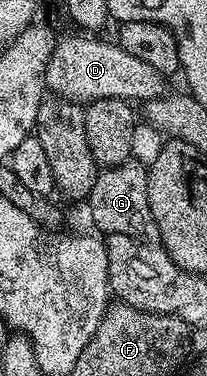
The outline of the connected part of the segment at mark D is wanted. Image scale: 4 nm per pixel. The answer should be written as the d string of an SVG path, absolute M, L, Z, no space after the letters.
M75 33L72 39L60 38L47 67L46 90L60 99L86 105L99 98L119 98L128 101L157 99L164 94L165 77L145 61L125 53L118 42L106 43L103 37L88 37Z

